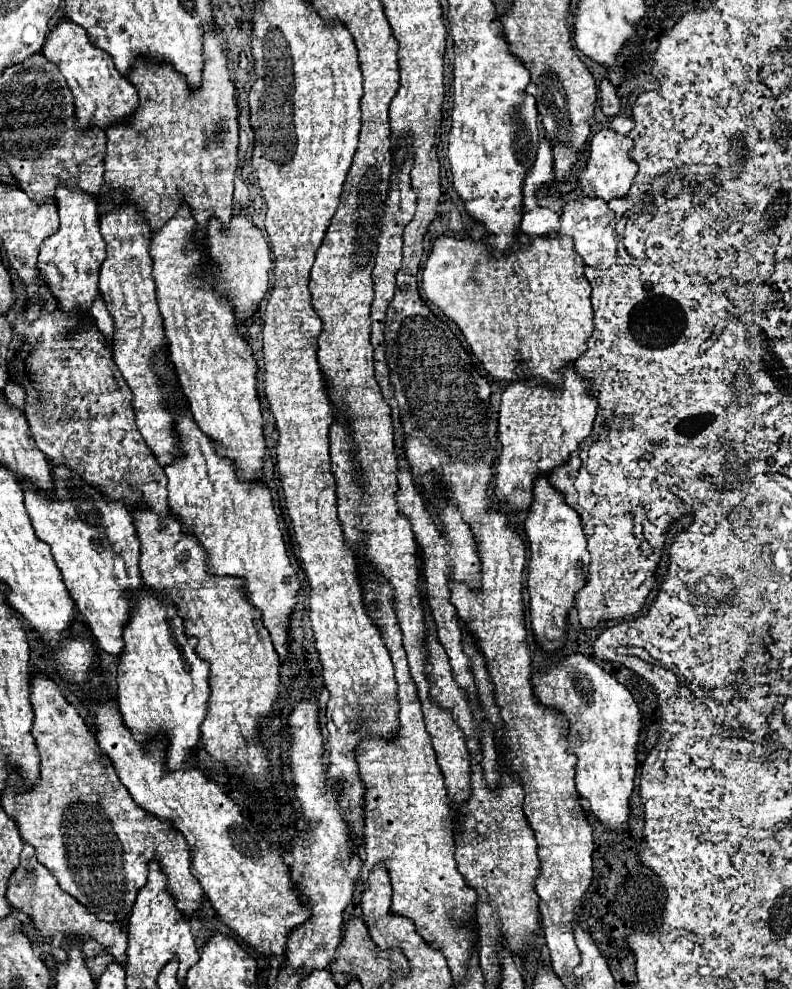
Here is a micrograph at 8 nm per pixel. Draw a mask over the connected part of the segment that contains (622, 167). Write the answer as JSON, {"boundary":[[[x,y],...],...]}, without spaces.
{"boundary":[[[603,129],[591,137],[589,161],[587,161],[587,167],[579,175],[579,183],[589,197],[599,197],[603,201],[611,201],[615,197],[629,195],[629,189],[637,175],[637,163],[631,161],[631,157],[629,157],[631,147],[633,147],[633,141],[629,137],[609,131],[609,129]]]}

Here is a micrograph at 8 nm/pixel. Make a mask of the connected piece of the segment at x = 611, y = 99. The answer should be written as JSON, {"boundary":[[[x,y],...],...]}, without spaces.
{"boundary":[[[607,79],[599,85],[599,103],[601,103],[601,109],[603,109],[605,117],[619,115],[619,99],[617,99],[615,87]]]}

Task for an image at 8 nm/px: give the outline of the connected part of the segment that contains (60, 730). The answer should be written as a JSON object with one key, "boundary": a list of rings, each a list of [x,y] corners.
{"boundary":[[[35,675],[31,679],[31,705],[35,711],[33,737],[41,755],[41,781],[37,789],[23,791],[21,777],[13,773],[7,781],[1,807],[17,823],[21,839],[35,847],[37,861],[49,869],[65,893],[73,895],[101,921],[123,925],[129,923],[135,897],[147,883],[147,863],[157,861],[161,871],[167,875],[167,889],[173,899],[177,899],[179,911],[185,915],[185,919],[195,917],[203,903],[203,889],[191,875],[191,853],[183,835],[177,835],[167,821],[157,819],[133,801],[129,791],[119,783],[109,757],[99,749],[93,733],[79,717],[75,707],[67,703],[55,681],[45,675]]]}

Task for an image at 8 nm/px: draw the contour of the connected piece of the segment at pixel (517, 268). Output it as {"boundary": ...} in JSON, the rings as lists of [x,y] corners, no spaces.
{"boundary":[[[447,233],[433,241],[431,257],[423,269],[421,287],[425,297],[459,327],[469,351],[495,383],[519,381],[521,375],[529,385],[541,383],[561,389],[561,369],[569,367],[569,363],[587,351],[587,339],[595,329],[593,307],[589,301],[591,285],[585,279],[583,269],[585,263],[577,255],[569,237],[537,237],[535,241],[521,243],[517,253],[493,255],[481,241],[457,239],[453,233]]]}

